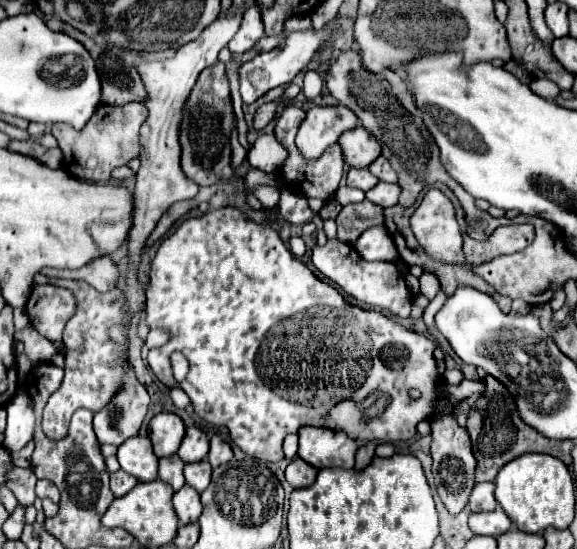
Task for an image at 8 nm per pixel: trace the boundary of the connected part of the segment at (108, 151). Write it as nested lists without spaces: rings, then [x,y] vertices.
[[[132,102],[126,106],[100,104],[82,130],[72,128],[70,124],[54,124],[52,134],[64,152],[64,166],[72,176],[90,182],[108,182],[110,172],[116,166],[124,166],[132,158],[138,158],[138,130],[142,120],[146,120],[146,106],[142,102]]]

